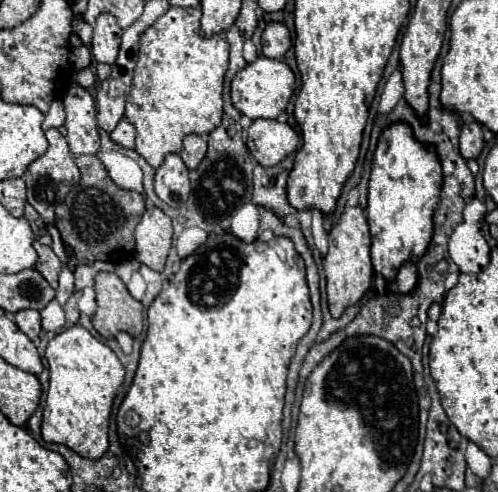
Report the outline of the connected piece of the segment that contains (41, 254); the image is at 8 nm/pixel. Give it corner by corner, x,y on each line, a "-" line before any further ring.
34,242
34,250
38,252
38,262
34,268
48,280
52,288
58,288
58,274
62,270
62,262
58,260
58,256
50,246
42,246
40,242

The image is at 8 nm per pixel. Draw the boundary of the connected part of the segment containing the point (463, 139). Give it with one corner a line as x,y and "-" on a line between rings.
470,122
462,128
460,134
460,154
466,160
476,160
478,154
482,152
482,126
478,122

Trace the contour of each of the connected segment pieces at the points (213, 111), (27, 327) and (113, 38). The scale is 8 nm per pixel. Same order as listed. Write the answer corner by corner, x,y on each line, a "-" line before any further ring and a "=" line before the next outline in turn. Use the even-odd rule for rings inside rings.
170,8
164,16
160,16
160,18
140,36
140,58
138,58
136,72
134,72
134,88
132,88
132,92
128,94
128,100
126,100
126,116
124,116
124,118
136,128
136,152
138,152
152,168
160,168
166,154
172,154
172,152
178,154
178,152
182,150
182,140
184,140
184,136
188,136
188,134
206,136
206,134
210,134
214,128
218,128
220,122
222,122
222,84
224,84
224,74
226,74
226,68
228,68
228,46
226,46
226,40
220,38
220,36
202,38
202,36
198,34
198,30
200,30
200,18
202,18
202,10
200,10
200,8
=
20,310
16,316
14,316
14,322
16,326
30,338
30,340
36,340
40,336
40,312
38,310
=
104,12
96,18
94,38
90,44
96,62
112,64
116,60
120,50
120,36
122,36
122,28
118,26
118,20
112,14

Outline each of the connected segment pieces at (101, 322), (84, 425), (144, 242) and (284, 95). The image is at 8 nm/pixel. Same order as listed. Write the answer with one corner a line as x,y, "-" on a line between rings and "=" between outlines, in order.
112,272
96,274
96,302
98,310
92,324
102,338
114,338
118,332
128,332
138,338
144,328
144,308
130,296
124,282
=
72,326
60,334
56,334
48,346
46,346
46,360
50,368
50,386
48,386
48,398
42,414
42,438
46,442
64,444
82,458
98,460
108,450
108,418
112,410
112,402
116,396
116,390
124,382
124,366
120,364
118,356
100,340
96,340
86,328
=
148,208
134,232
136,260
162,272
172,244
172,222
160,208
=
258,56
252,64
242,68
232,78
232,104
236,110
246,114
250,120
256,118
276,118
286,110
296,88
296,78
286,62
272,60
266,56

